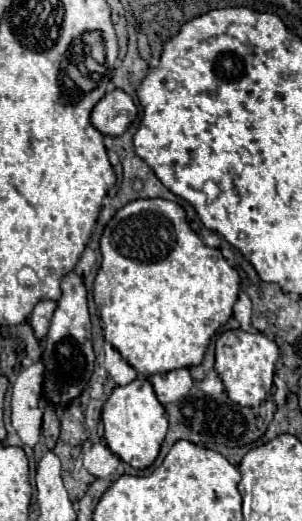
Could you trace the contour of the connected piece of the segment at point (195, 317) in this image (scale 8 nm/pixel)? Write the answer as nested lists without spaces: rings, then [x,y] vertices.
[[[166,199],[132,201],[130,205],[124,205],[106,225],[100,239],[100,251],[102,265],[94,280],[93,297],[100,309],[106,341],[142,377],[200,365],[212,335],[232,317],[232,305],[236,303],[240,289],[240,277],[236,269],[226,263],[222,253],[206,247],[188,227],[186,213]]]

